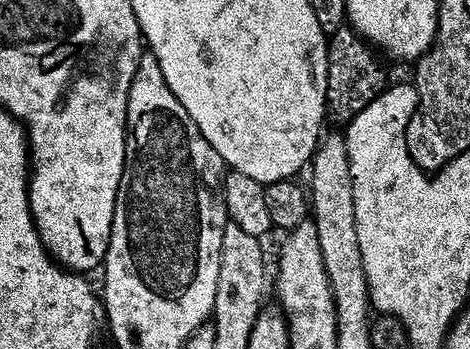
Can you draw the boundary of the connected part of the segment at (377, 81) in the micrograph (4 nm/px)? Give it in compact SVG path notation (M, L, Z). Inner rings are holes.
M343 26L329 33L326 42L326 106L331 117L349 122L388 87L386 68L378 61L377 55L379 53L370 41L365 40L355 28Z

